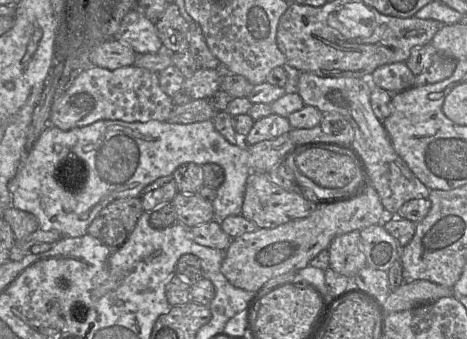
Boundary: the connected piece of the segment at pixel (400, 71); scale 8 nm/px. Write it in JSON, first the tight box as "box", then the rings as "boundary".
{"box":[368,62,415,93],"boundary":[[[396,62],[379,66],[368,79],[372,85],[397,93],[413,86],[415,75],[406,62]]]}

